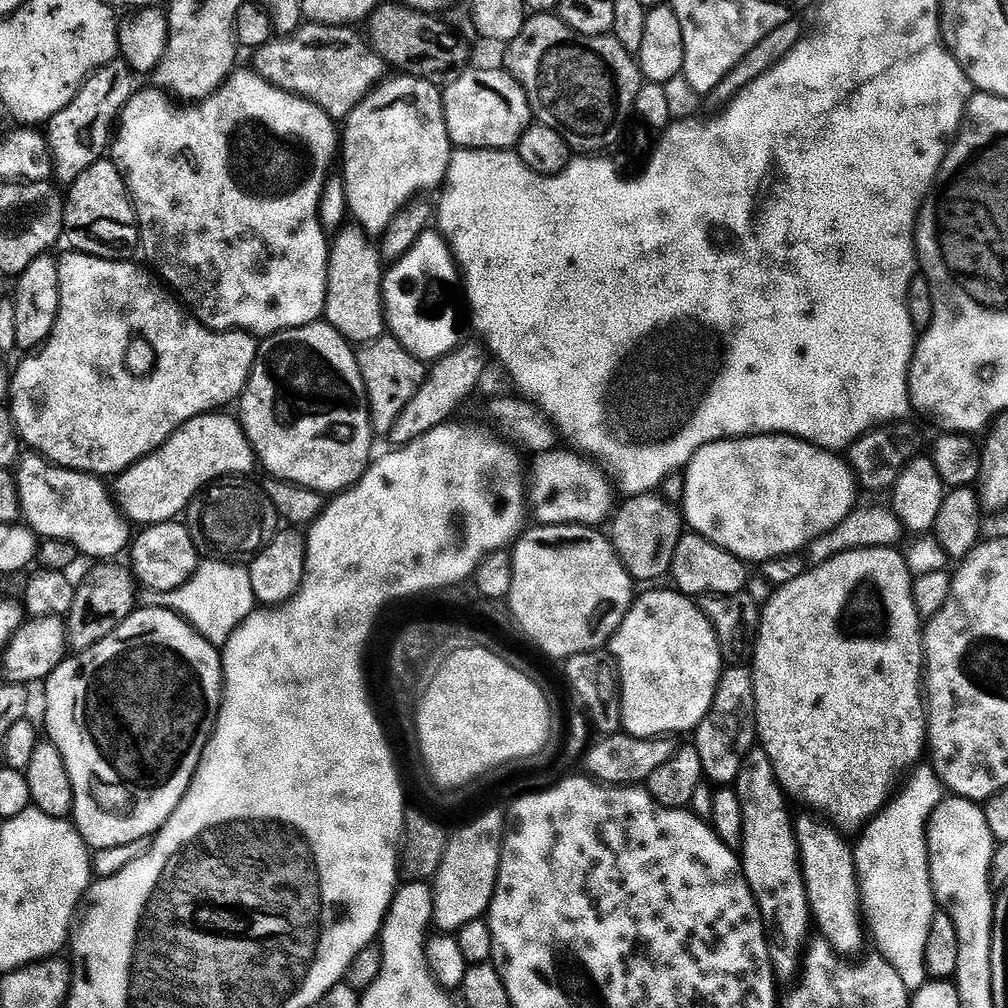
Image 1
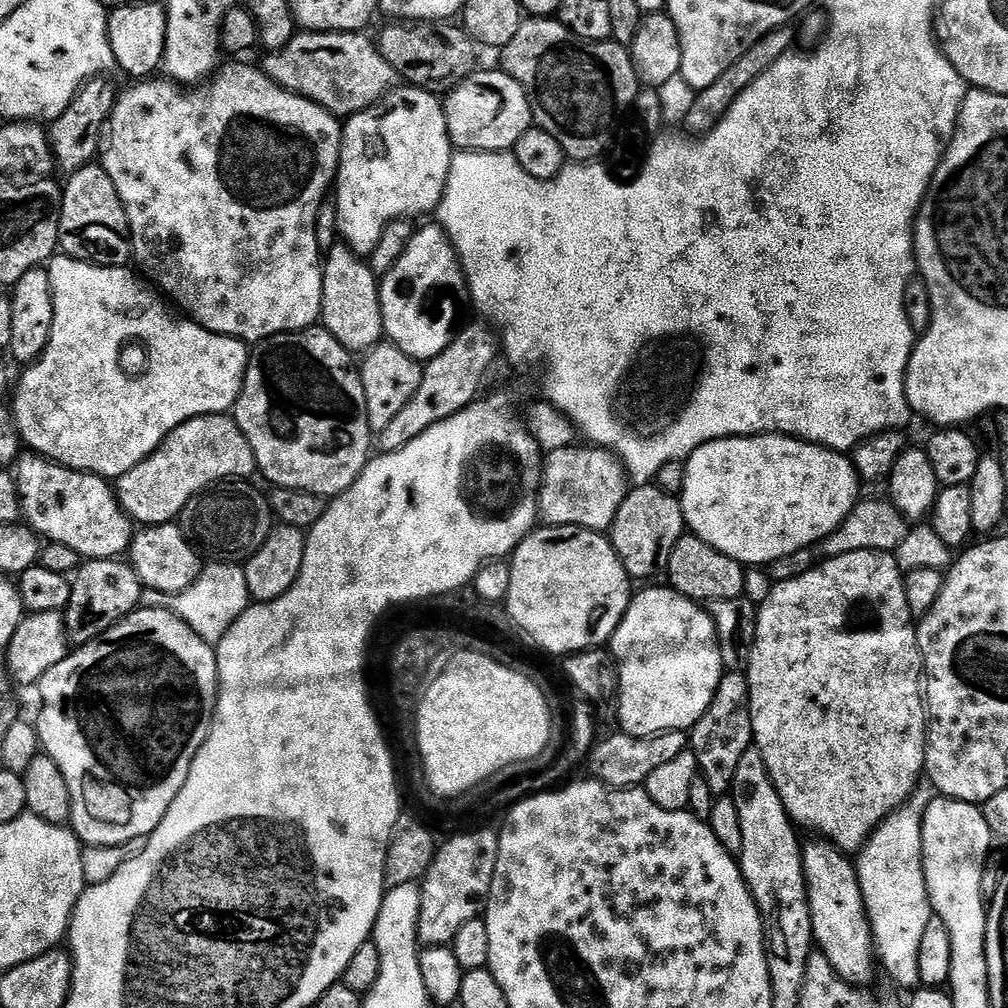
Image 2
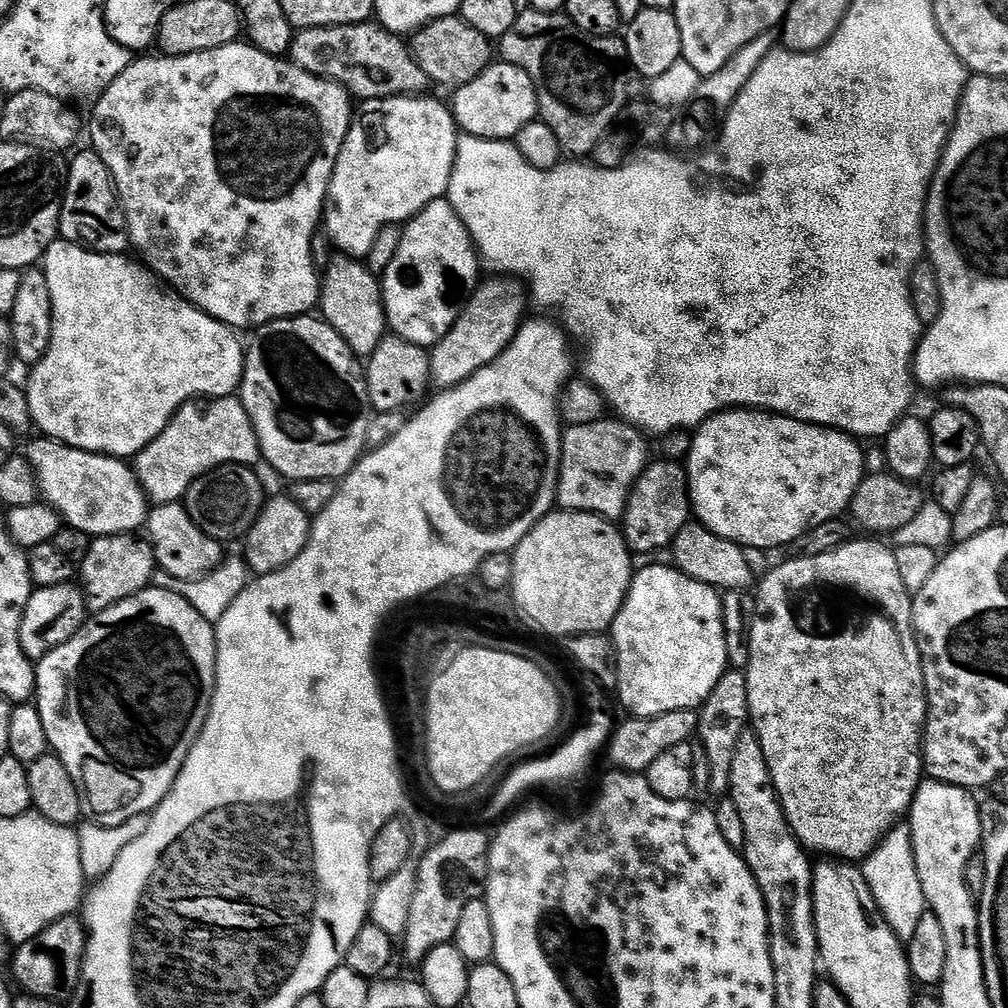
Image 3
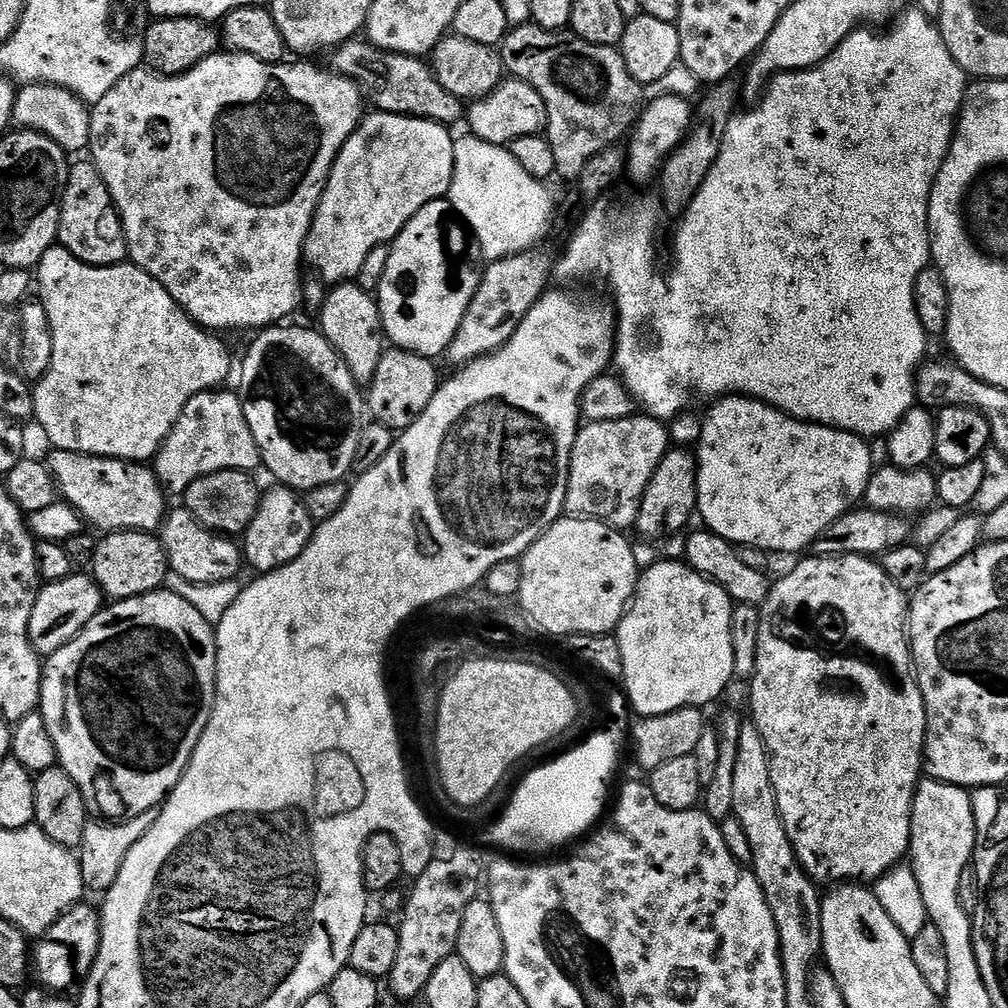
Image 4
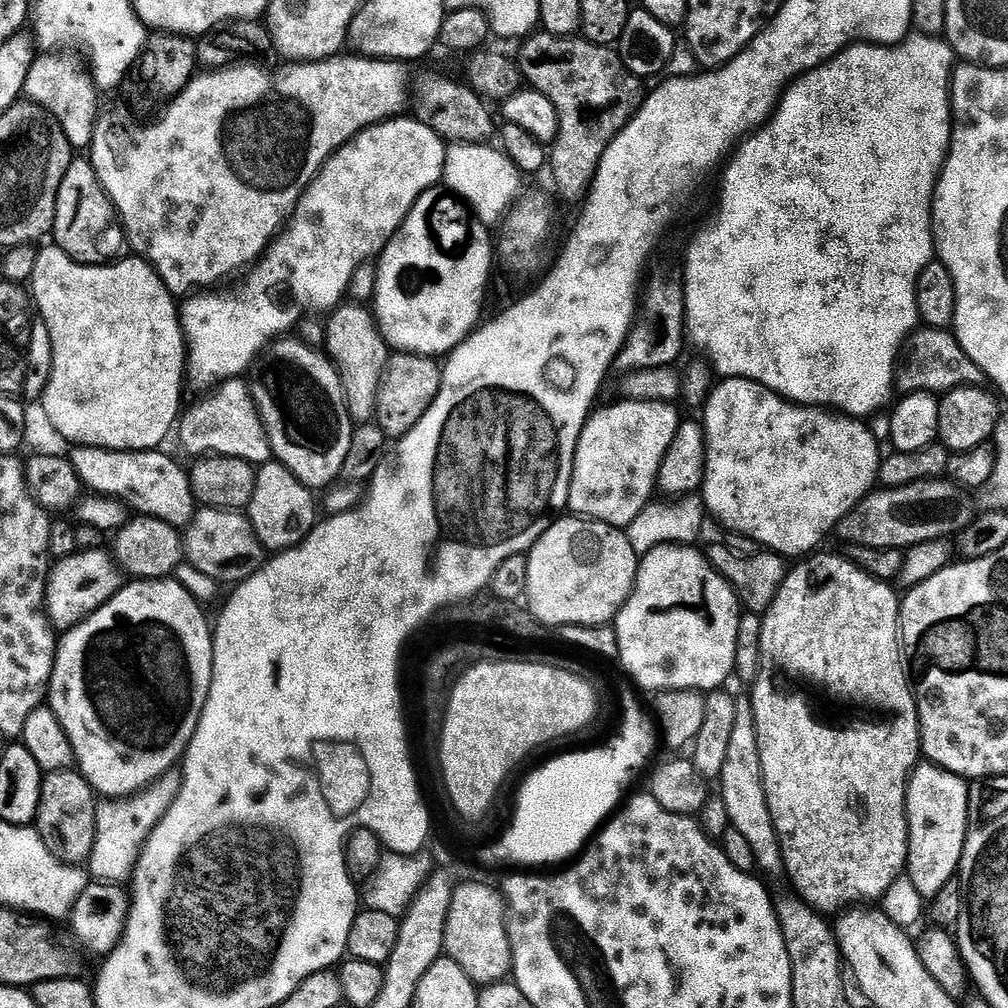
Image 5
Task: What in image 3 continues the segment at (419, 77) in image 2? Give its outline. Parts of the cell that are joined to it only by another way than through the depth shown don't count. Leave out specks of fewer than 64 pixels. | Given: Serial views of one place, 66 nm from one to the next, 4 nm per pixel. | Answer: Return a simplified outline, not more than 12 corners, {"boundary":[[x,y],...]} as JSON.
{"boundary":[[462,18],[435,20],[411,41],[417,66],[449,90],[494,60],[493,41]]}

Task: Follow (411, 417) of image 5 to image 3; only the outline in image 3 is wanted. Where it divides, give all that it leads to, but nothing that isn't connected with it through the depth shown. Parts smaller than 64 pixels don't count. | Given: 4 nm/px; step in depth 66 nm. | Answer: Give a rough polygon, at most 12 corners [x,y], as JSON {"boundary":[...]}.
{"boundary":[[395,334],[366,360],[368,403],[400,412],[427,394],[429,353]]}

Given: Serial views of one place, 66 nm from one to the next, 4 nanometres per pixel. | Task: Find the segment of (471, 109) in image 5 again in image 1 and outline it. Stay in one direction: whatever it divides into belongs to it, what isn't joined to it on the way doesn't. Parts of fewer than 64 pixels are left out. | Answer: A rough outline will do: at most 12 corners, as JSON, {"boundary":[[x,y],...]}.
{"boundary":[[305,23],[255,49],[265,83],[337,122],[382,79],[348,26]]}

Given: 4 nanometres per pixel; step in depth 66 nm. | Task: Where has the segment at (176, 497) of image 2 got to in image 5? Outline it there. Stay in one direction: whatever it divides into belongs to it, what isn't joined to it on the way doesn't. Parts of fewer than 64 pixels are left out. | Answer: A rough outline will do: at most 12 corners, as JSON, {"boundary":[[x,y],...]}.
{"boundary":[[225,380],[178,424],[192,458],[273,459],[251,387]]}

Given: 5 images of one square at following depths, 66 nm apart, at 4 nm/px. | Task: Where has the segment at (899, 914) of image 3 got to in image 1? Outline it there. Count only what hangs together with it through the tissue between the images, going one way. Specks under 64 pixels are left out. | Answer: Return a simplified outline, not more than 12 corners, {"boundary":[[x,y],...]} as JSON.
{"boundary":[[913,772],[854,844],[863,919],[909,994],[930,978],[938,905],[928,819],[946,796]]}

